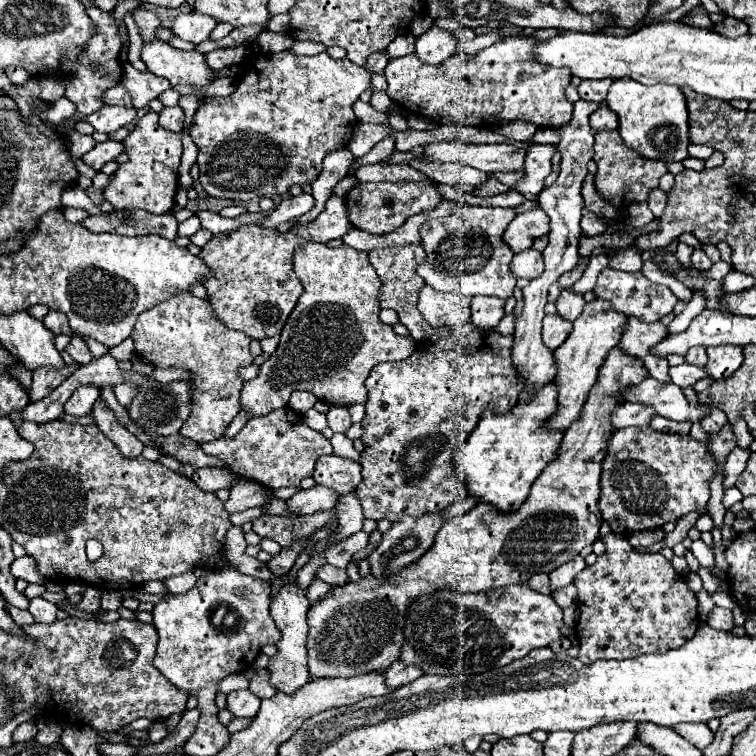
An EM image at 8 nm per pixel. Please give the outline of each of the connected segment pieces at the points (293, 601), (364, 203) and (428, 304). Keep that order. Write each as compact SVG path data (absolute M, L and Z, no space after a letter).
M296 582L284 584L270 602L270 616L274 618L276 626L282 632L282 640L278 646L278 654L270 658L270 682L280 690L280 692L296 692L296 688L302 688L308 682L308 666L306 666L306 610L310 602L306 598L306 588L300 588Z
M392 182L358 184L346 196L350 222L356 228L366 230L370 234L388 234L400 228L410 216L420 214L424 210L434 210L440 202L442 196L434 184L392 184Z
M430 286L420 290L416 308L430 326L458 326L470 322L470 298L452 292L436 292Z

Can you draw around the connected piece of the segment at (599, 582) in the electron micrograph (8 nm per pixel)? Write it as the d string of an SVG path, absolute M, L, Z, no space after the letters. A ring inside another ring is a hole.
M608 534L600 540L606 544L606 552L598 556L592 566L584 568L574 580L578 588L580 610L576 624L576 636L580 640L578 660L584 664L594 664L600 658L624 660L636 658L640 654L664 654L692 640L698 628L698 600L696 594L688 588L686 578L672 568L670 560L666 560L662 554L636 552L622 534Z

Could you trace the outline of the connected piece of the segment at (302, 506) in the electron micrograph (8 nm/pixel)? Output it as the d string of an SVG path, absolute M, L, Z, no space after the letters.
M314 486L310 490L300 490L288 500L288 508L296 514L314 514L322 510L332 510L338 504L338 494L326 486Z

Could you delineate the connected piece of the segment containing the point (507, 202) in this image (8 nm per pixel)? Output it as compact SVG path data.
M508 192L508 194L498 194L498 196L486 196L486 198L480 198L480 196L468 196L464 194L462 202L468 202L468 204L482 204L482 206L502 206L502 208L514 208L514 206L520 206L522 202L526 202L526 198L518 192Z

